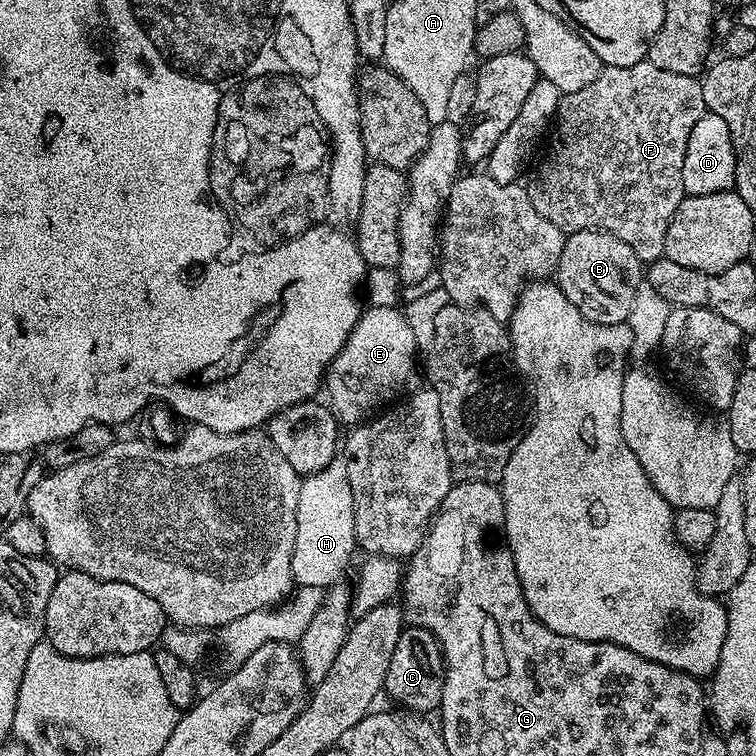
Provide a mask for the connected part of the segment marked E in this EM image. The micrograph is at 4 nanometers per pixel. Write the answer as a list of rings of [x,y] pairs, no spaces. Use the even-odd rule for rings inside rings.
[[[365,307],[350,338],[328,365],[326,392],[328,388],[327,399],[332,411],[345,425],[348,423],[348,426],[352,426],[369,419],[389,402],[403,397],[417,383],[416,355],[418,349],[410,330],[410,322],[406,322],[399,307]]]

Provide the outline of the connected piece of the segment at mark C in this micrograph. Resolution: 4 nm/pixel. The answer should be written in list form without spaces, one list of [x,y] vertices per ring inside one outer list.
[[[405,627],[398,638],[398,646],[394,646],[394,655],[390,657],[383,691],[389,692],[402,707],[409,708],[409,713],[432,714],[442,702],[443,685],[444,651],[440,649],[438,638],[434,638],[434,634],[425,628]]]

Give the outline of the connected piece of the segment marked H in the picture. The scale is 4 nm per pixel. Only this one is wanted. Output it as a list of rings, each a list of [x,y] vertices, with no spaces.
[[[337,458],[322,471],[314,473],[313,476],[303,477],[296,511],[292,572],[302,572],[304,576],[304,572],[316,570],[318,580],[329,580],[335,584],[343,577],[340,575],[347,570],[348,563],[352,560],[352,551],[355,553],[357,548],[354,498],[346,474],[346,463],[343,459]]]

